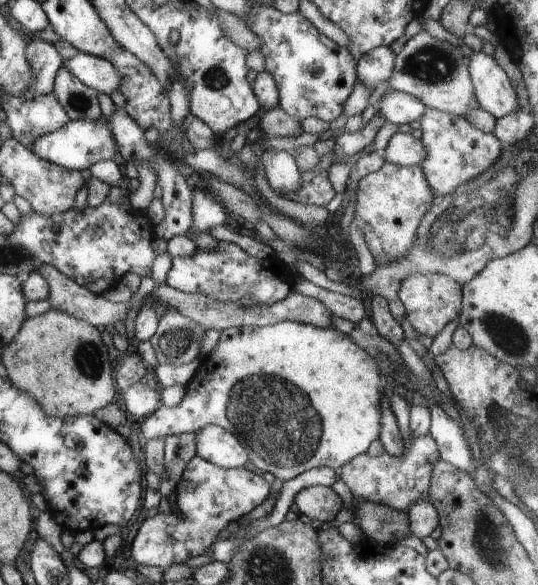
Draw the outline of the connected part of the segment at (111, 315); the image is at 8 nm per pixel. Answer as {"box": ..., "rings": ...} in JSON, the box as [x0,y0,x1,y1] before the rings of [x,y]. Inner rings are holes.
{"box":[38,265,131,330],"rings":[[[42,265],[38,271],[49,284],[49,303],[52,307],[60,312],[65,312],[67,315],[76,317],[80,320],[85,320],[93,327],[104,330],[107,325],[115,325],[117,322],[125,324],[129,309],[131,309],[131,300],[126,302],[113,302],[103,298],[102,295],[94,294],[86,287],[80,286],[76,281],[69,279],[63,275],[58,269],[50,265]]]}

